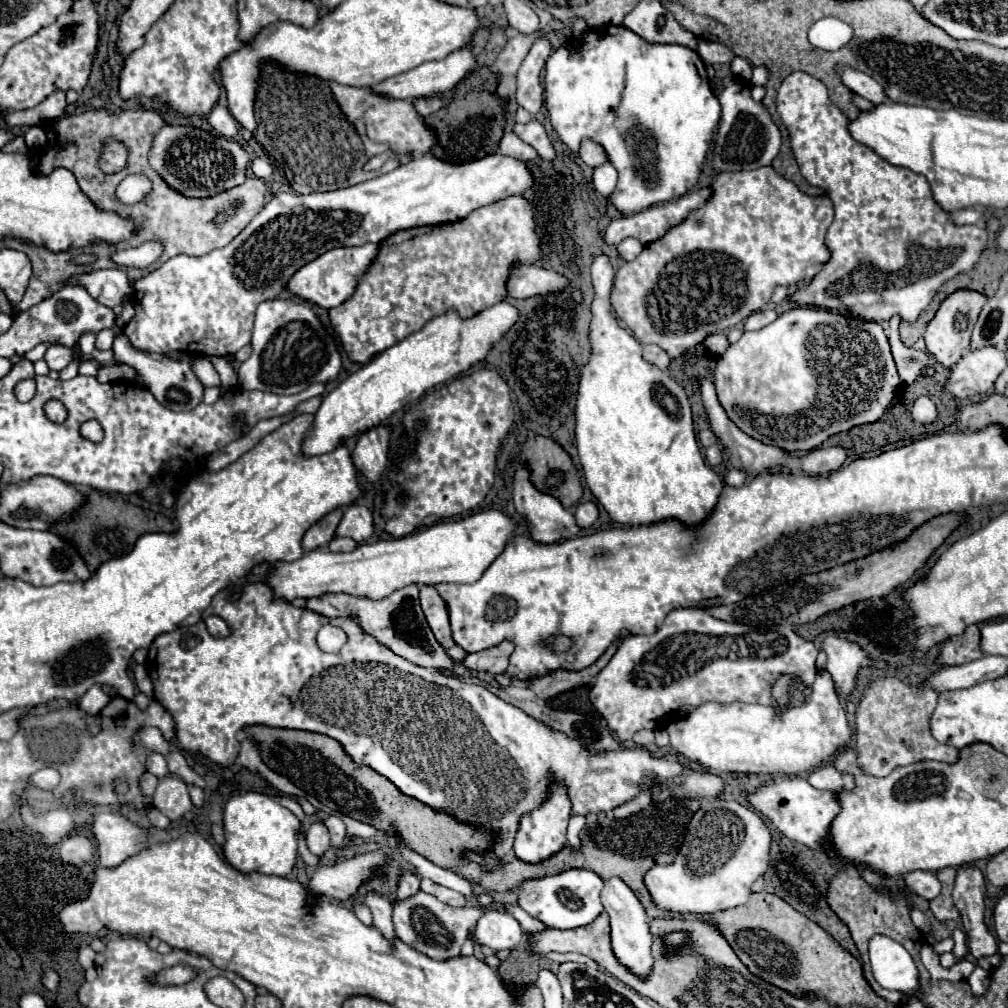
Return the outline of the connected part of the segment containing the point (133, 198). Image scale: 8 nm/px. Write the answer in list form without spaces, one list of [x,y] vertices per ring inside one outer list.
[[[138,173],[138,175],[128,175],[120,181],[120,185],[116,187],[116,197],[120,203],[140,203],[148,193],[152,191],[152,183],[146,175]]]

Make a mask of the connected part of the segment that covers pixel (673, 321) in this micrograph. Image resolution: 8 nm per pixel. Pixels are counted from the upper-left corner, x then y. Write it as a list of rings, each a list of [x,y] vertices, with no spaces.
[[[760,167],[760,169],[748,171],[748,173],[720,173],[720,177],[716,177],[712,185],[714,185],[714,193],[712,193],[712,197],[700,209],[694,209],[682,223],[678,223],[676,227],[672,227],[664,237],[648,243],[636,261],[624,263],[618,269],[616,279],[614,279],[612,307],[614,307],[616,315],[626,323],[626,327],[634,333],[634,337],[642,345],[656,343],[670,357],[680,357],[684,351],[688,351],[694,345],[702,343],[708,335],[722,333],[722,331],[738,325],[740,321],[744,321],[754,311],[760,311],[770,301],[770,297],[772,297],[772,293],[774,293],[774,289],[778,285],[790,287],[790,285],[800,283],[802,279],[806,283],[812,281],[818,275],[818,271],[830,261],[830,251],[828,251],[824,239],[826,239],[826,231],[828,231],[828,227],[832,223],[832,217],[834,217],[834,207],[832,207],[832,201],[826,195],[824,197],[808,197],[808,195],[804,195],[792,181],[780,177],[772,167]]]

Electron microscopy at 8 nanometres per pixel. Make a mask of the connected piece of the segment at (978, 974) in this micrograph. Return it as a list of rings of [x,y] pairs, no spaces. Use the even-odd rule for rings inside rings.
[[[976,965],[976,969],[974,969],[974,971],[970,973],[970,977],[968,977],[968,983],[970,983],[970,987],[972,987],[972,991],[974,991],[976,995],[986,993],[986,989],[988,989],[988,985],[990,985],[990,973]]]

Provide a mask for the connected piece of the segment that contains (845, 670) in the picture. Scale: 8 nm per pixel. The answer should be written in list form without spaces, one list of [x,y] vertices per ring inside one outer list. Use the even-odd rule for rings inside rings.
[[[838,637],[824,639],[822,649],[828,653],[826,671],[836,681],[836,691],[840,697],[848,697],[856,687],[856,675],[860,667],[866,667],[870,663],[874,663],[876,667],[886,667],[882,661],[870,661],[858,645],[852,645],[850,641]]]

